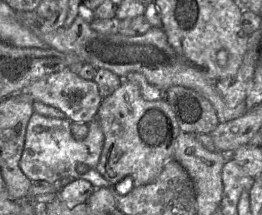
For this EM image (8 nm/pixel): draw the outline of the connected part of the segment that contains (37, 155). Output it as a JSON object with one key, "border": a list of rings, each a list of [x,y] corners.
{"border":[[[34,112],[26,128],[24,147],[19,161],[19,167],[31,181],[47,181],[56,183],[59,179],[83,179],[90,182],[94,188],[110,187],[111,184],[98,172],[97,165],[104,145],[104,134],[97,120],[89,123],[88,135],[83,140],[75,140],[71,134],[71,122],[67,119],[51,118]]]}

